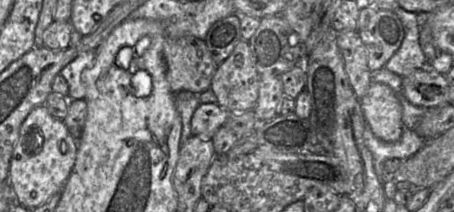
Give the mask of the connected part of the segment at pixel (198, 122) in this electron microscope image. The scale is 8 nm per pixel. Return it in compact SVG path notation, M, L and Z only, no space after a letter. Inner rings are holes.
M200 103L191 119L192 135L212 139L226 123L229 114L230 112L218 103Z

